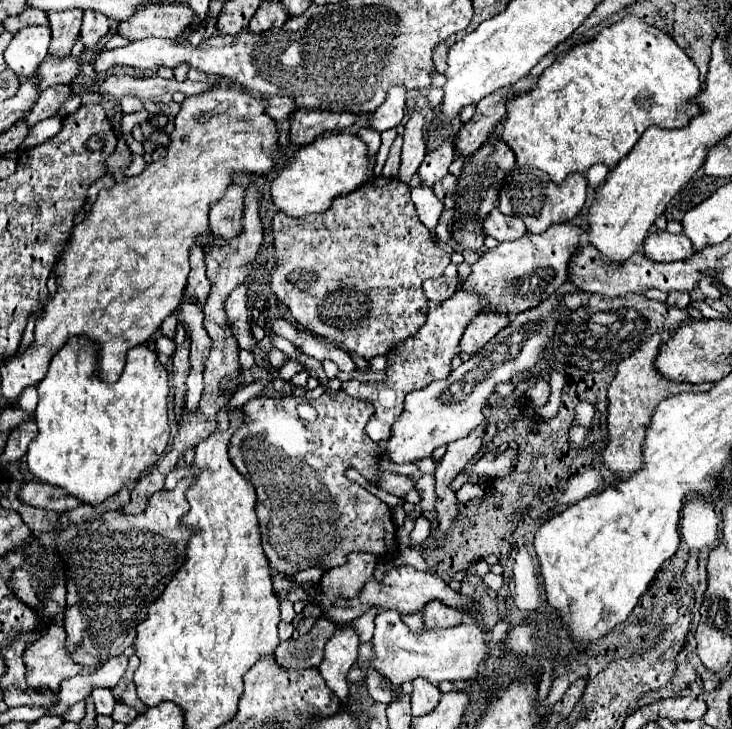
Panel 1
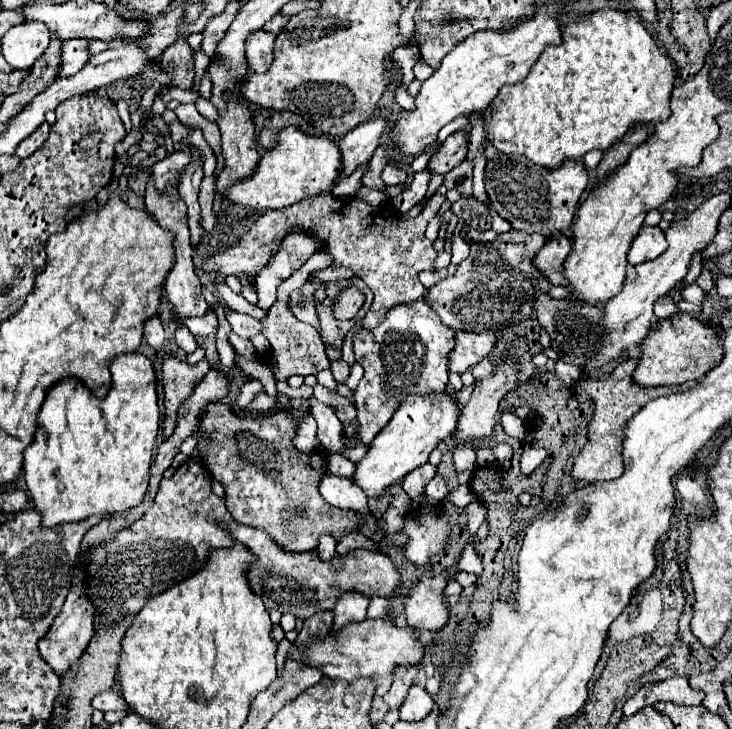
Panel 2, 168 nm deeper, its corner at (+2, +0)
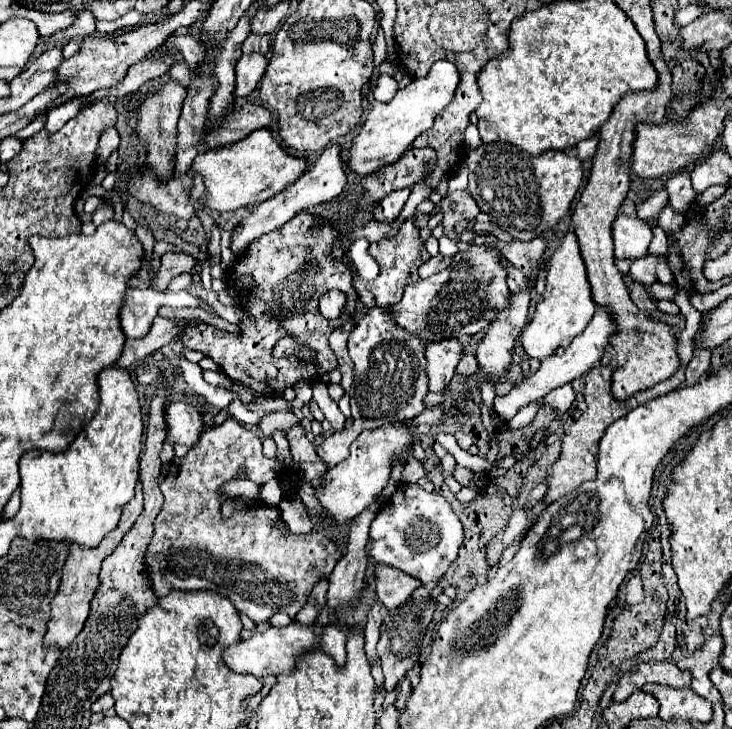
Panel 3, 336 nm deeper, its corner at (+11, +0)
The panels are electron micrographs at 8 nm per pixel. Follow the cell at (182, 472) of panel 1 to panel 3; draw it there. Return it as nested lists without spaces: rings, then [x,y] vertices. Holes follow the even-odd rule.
[[[233,479],[220,488],[221,496],[224,499],[237,496],[255,497],[258,495],[259,490],[260,486],[249,479]]]

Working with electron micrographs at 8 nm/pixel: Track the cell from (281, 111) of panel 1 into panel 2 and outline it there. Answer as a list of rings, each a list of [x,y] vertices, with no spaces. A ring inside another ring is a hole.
[[[170,91],[170,95],[162,95],[162,101],[168,103],[172,99],[176,99],[178,103],[194,103],[200,95],[194,91]]]

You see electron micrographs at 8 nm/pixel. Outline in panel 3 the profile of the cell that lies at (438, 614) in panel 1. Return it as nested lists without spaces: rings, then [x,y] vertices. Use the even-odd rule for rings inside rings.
[[[377,565],[375,575],[377,575],[377,597],[389,611],[407,603],[409,595],[413,595],[413,591],[417,587],[421,587],[421,583],[417,583],[417,579],[413,579],[411,575],[403,573],[401,569],[395,569],[395,567]]]

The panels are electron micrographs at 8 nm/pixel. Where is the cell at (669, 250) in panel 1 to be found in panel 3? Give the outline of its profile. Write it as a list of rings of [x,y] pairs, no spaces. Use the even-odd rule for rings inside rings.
[[[617,215],[613,223],[613,241],[617,259],[645,257],[653,241],[653,231],[647,221],[639,217]]]

